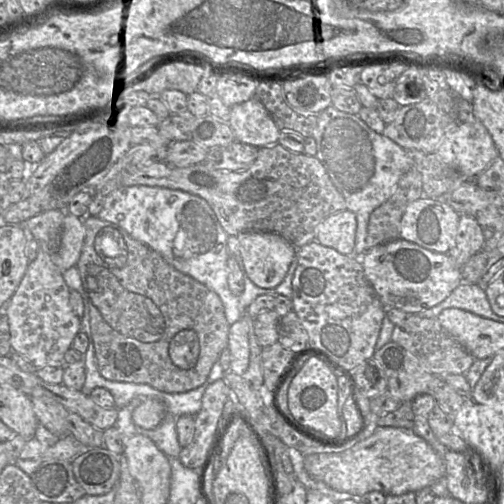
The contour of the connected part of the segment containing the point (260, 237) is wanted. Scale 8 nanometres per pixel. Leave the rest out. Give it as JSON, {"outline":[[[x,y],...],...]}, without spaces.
{"outline":[[[245,231],[235,237],[246,277],[261,288],[277,287],[296,259],[297,247],[271,232]]]}

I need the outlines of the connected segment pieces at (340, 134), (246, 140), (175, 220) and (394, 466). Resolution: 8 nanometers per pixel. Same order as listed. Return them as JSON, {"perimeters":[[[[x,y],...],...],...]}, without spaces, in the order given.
{"perimeters":[[[[330,105],[317,115],[317,126],[312,136],[317,145],[316,157],[325,166],[331,181],[346,202],[346,209],[352,211],[357,218],[355,256],[360,257],[367,249],[367,226],[371,213],[384,203],[394,192],[397,183],[407,169],[406,149],[390,138],[370,129],[357,115],[337,110]]],[[[256,98],[230,107],[228,124],[236,141],[255,147],[278,143],[281,130]]],[[[120,186],[105,197],[97,217],[118,225],[132,238],[158,252],[175,269],[217,293],[230,325],[243,318],[239,297],[228,285],[229,235],[203,198],[170,188]]],[[[378,427],[369,437],[343,452],[313,453],[305,457],[305,469],[332,489],[363,495],[371,491],[385,494],[417,492],[445,476],[443,458],[412,429]]]]}

